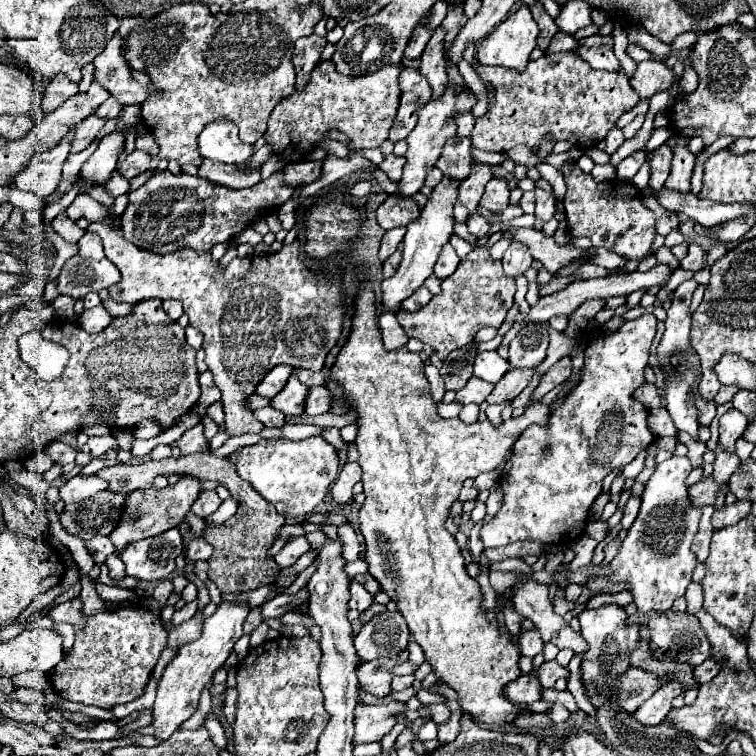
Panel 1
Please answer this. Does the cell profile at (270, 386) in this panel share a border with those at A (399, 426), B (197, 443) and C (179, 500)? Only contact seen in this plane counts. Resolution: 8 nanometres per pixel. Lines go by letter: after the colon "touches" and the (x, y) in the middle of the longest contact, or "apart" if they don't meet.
A: apart
B: apart
C: apart

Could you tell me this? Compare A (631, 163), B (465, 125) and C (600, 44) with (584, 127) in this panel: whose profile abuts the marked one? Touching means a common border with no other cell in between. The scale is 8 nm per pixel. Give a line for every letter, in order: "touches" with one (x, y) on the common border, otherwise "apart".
A: apart
B: touches (472, 128)
C: touches (591, 66)

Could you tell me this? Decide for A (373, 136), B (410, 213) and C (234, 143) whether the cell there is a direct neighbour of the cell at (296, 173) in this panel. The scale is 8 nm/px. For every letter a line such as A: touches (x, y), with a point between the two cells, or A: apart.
A: touches (297, 161)
B: apart
C: apart

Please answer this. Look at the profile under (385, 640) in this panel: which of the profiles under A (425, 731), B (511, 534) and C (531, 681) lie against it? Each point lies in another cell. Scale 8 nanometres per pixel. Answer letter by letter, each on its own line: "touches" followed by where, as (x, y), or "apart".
A: apart
B: apart
C: apart

